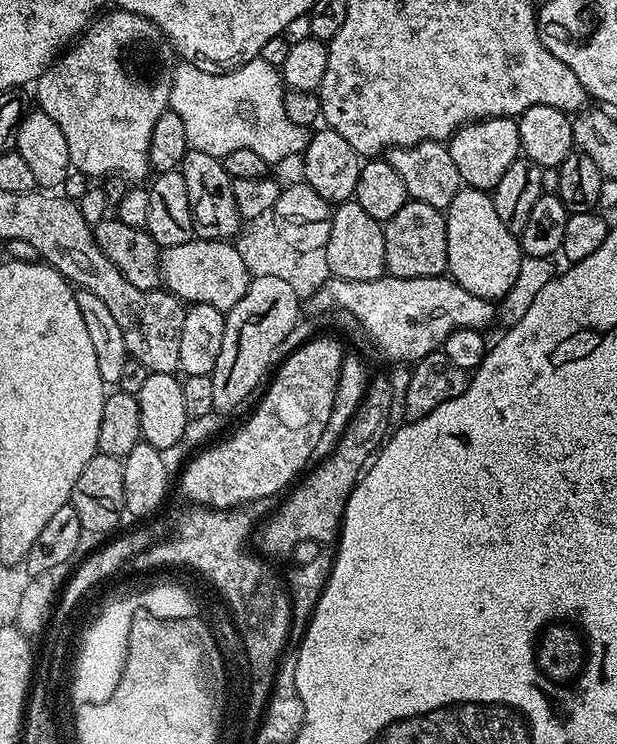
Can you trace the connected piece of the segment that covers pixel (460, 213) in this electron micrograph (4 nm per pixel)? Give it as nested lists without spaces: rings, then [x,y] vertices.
[[[462,186],[454,194],[454,202],[446,210],[446,254],[448,255],[447,275],[462,290],[470,290],[483,300],[499,302],[514,286],[522,253],[517,233],[506,230],[498,210],[494,210],[491,195],[477,188]]]

